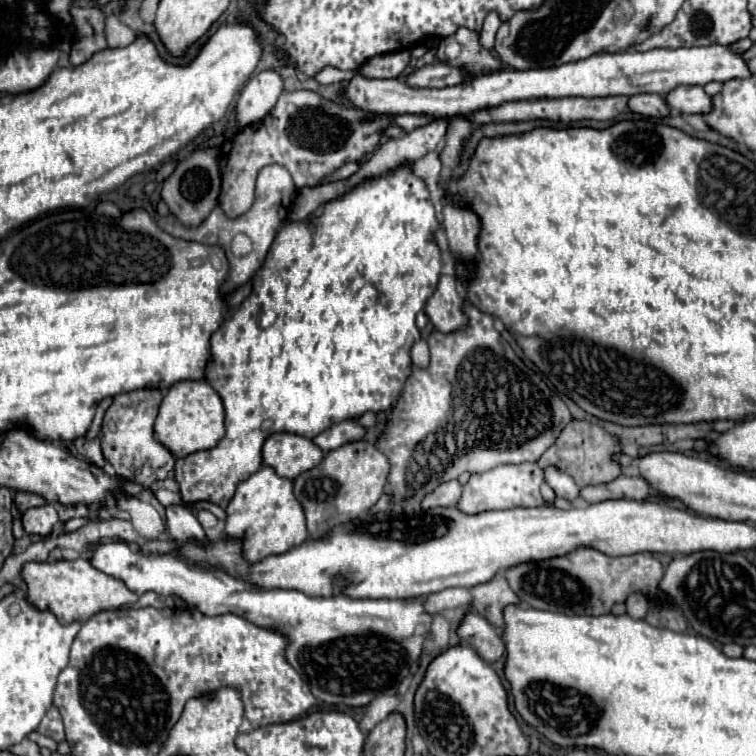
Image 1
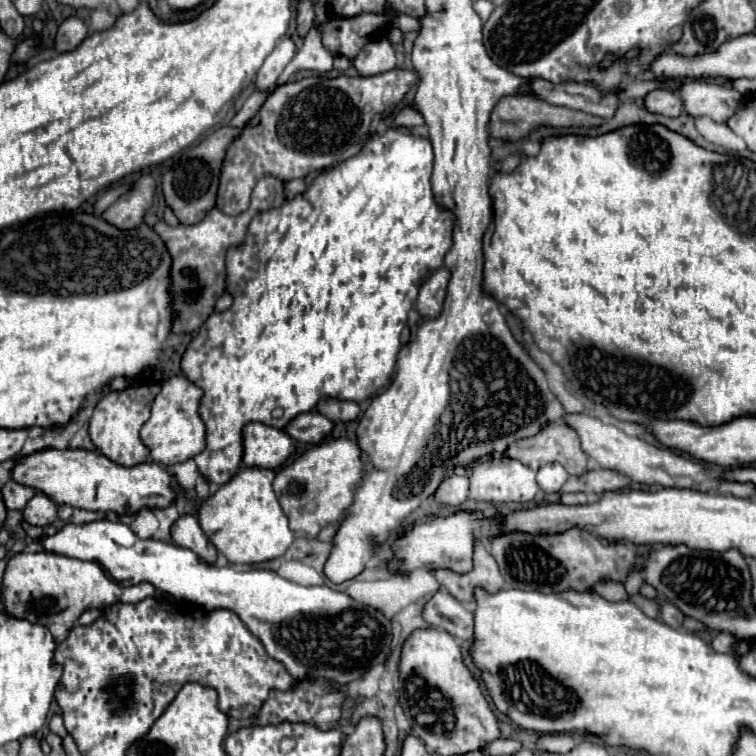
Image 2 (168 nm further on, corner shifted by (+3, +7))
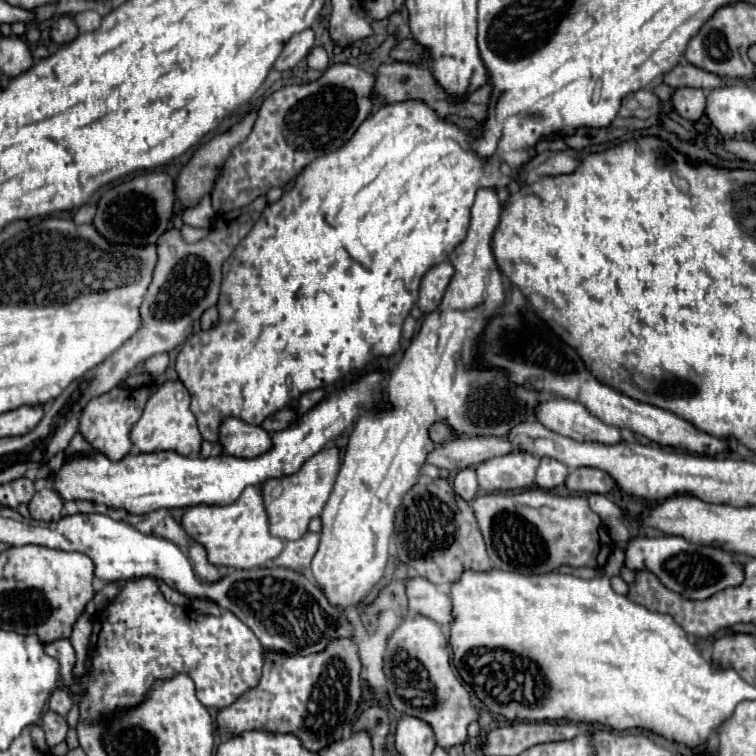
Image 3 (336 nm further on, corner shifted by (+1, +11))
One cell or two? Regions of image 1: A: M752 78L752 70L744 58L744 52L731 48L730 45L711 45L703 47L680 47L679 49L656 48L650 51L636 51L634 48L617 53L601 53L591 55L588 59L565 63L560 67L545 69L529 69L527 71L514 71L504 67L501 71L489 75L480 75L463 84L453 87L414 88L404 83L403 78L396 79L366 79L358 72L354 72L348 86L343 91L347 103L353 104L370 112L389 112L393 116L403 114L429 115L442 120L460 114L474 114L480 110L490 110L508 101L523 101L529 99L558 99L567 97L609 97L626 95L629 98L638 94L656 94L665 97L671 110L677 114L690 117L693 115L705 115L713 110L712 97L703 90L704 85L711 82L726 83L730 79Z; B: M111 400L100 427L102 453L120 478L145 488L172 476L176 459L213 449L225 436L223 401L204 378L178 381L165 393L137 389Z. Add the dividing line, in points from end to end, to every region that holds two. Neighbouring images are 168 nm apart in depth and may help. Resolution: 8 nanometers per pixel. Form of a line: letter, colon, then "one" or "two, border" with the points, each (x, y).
A: two, border (701, 86), (699, 84), (676, 86), (664, 96)
B: two, border (165, 393), (154, 418), (153, 435), (176, 458)

